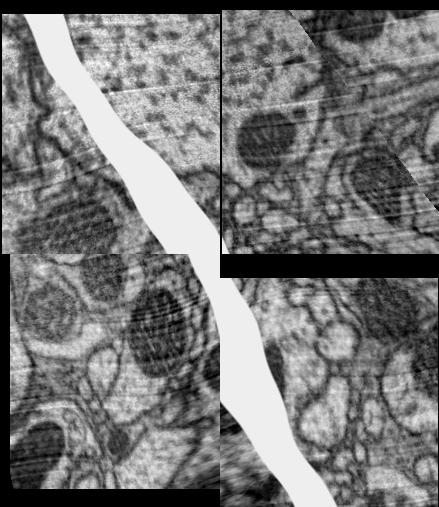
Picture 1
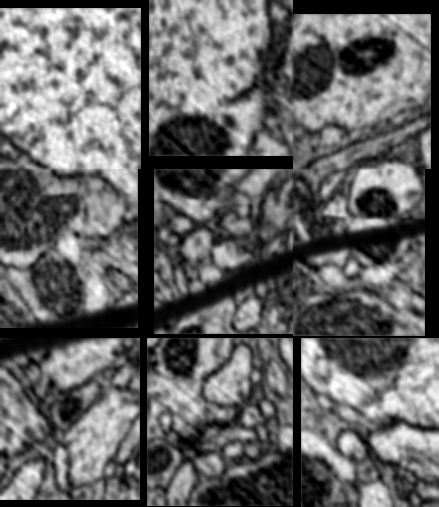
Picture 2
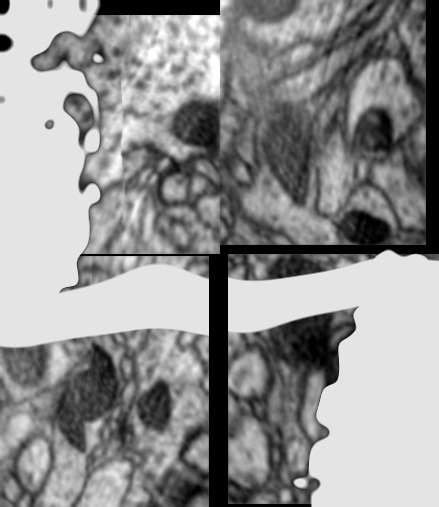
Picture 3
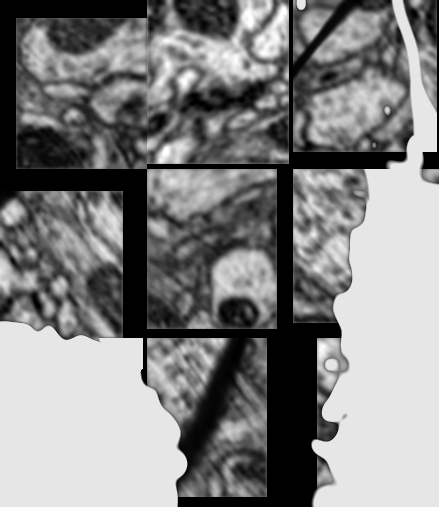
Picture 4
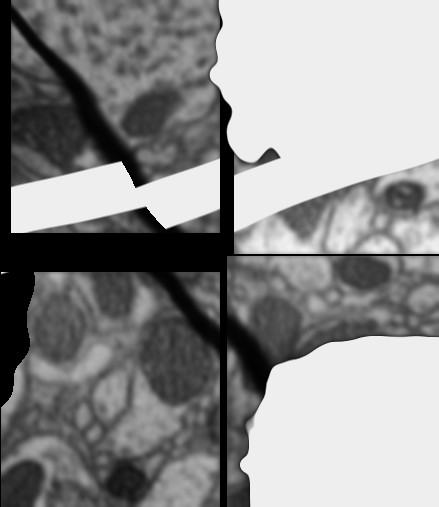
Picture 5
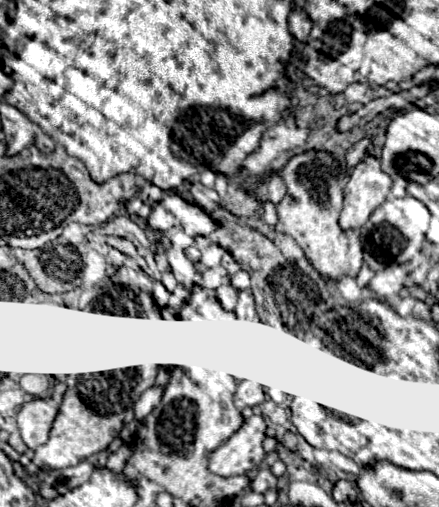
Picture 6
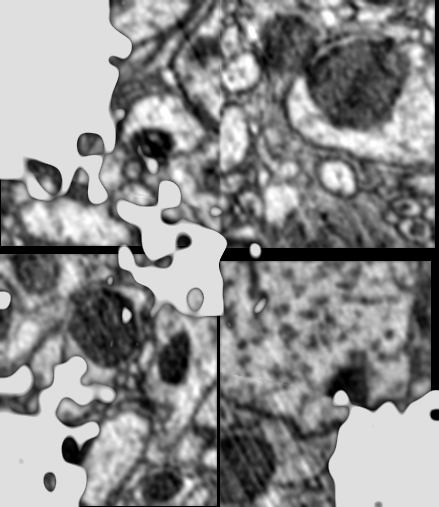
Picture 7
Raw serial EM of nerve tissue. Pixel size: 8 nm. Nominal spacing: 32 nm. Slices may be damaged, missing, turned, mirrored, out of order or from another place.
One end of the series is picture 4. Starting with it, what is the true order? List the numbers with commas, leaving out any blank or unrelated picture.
4, 6, 2, 1, 3, 5, 7

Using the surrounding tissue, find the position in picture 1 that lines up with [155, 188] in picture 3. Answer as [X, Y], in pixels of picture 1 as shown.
[228, 212]

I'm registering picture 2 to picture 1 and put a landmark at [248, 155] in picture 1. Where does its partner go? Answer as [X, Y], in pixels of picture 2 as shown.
[164, 174]

